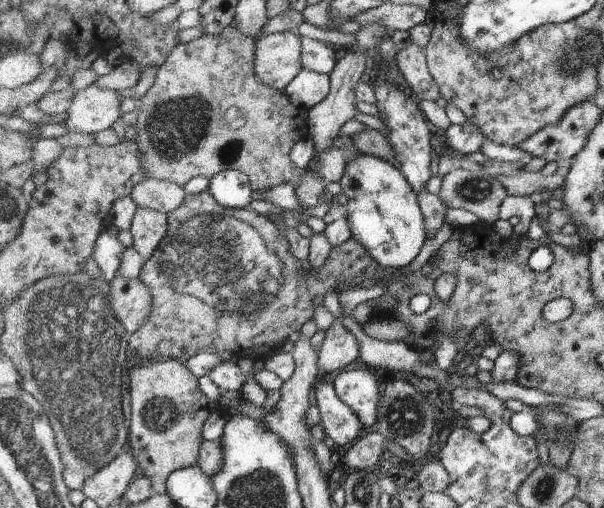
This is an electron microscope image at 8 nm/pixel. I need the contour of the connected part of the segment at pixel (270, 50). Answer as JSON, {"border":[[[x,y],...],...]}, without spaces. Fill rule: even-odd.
{"border":[[[283,32],[258,38],[255,43],[255,77],[262,84],[278,91],[286,87],[303,70],[301,63],[302,43],[297,32]]]}

